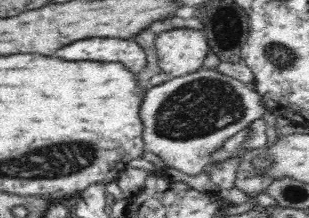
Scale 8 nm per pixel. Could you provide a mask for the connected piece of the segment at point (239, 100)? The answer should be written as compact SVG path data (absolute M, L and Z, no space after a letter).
M201 68L193 73L169 78L147 89L141 114L145 120L143 140L146 150L161 158L163 167L187 176L197 176L213 163L211 151L235 136L253 120L263 116L266 106L250 85L214 69Z

